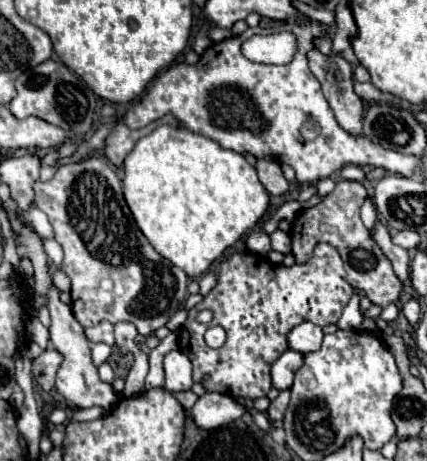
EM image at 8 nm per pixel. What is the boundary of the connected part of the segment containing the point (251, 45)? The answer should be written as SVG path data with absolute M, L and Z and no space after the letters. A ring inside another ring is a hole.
M292 33L254 35L242 43L242 55L254 63L284 65L290 63L296 51L296 37Z

